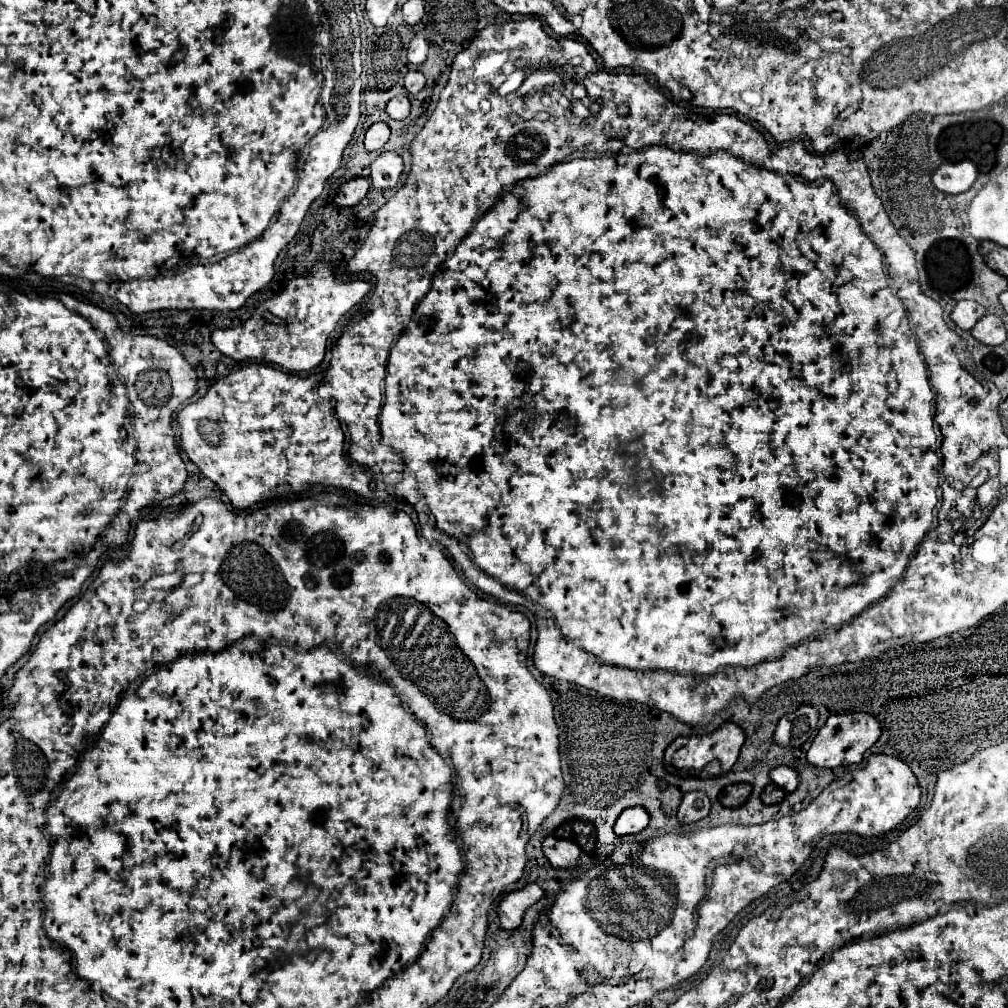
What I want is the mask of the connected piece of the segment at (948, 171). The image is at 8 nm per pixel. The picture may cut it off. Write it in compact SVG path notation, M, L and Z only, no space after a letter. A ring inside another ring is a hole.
M960 161L960 163L942 163L932 171L932 183L942 193L958 195L972 187L976 181L978 171L972 161Z

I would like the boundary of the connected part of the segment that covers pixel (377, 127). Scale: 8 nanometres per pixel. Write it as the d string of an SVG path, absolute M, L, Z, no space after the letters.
M374 123L366 131L364 147L366 151L376 151L376 149L382 149L388 139L390 139L390 127L386 123Z

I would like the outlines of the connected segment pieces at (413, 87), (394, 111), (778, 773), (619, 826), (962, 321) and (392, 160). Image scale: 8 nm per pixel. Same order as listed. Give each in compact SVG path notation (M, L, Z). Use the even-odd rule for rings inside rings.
M410 71L410 73L406 75L404 87L406 87L406 91L408 91L408 93L416 95L424 85L426 85L426 77L424 77L420 71Z
M396 95L396 97L392 97L388 101L386 113L392 119L406 119L410 115L410 99L408 99L408 95Z
M780 765L780 767L772 769L770 779L772 779L778 787L782 787L786 793L792 793L792 791L798 787L798 783L800 783L798 771L792 769L792 767L788 767L788 765Z
M636 805L632 809L624 809L624 813L620 813L620 817L616 819L614 833L616 835L634 835L634 833L640 833L648 825L648 821L650 821L650 817L648 817L644 807Z
M958 301L950 319L960 327L960 329L972 329L980 317L986 315L986 309L982 305L976 305L974 301Z
M384 151L372 165L370 165L370 183L376 189L390 189L396 187L400 175L404 171L404 161L394 151Z

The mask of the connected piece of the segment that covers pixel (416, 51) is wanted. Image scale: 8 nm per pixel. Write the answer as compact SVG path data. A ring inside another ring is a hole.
M414 35L410 47L408 47L408 61L412 65L422 65L426 61L428 55L428 43L422 35Z

